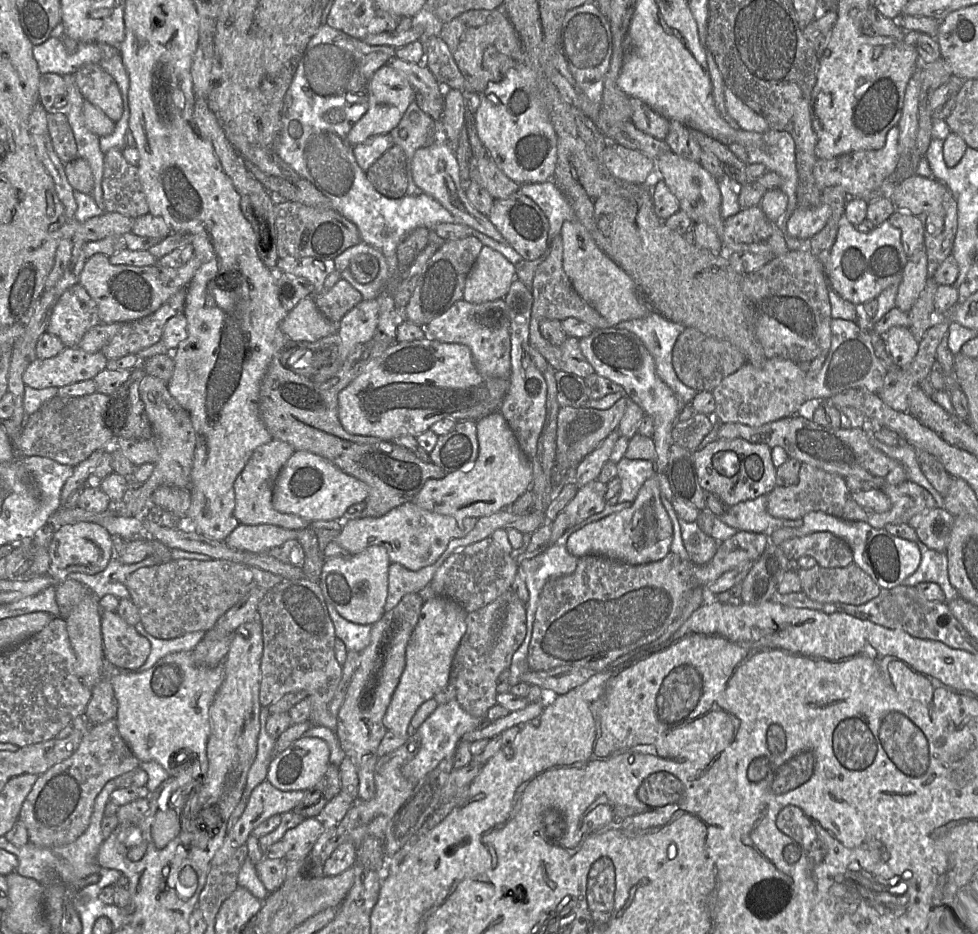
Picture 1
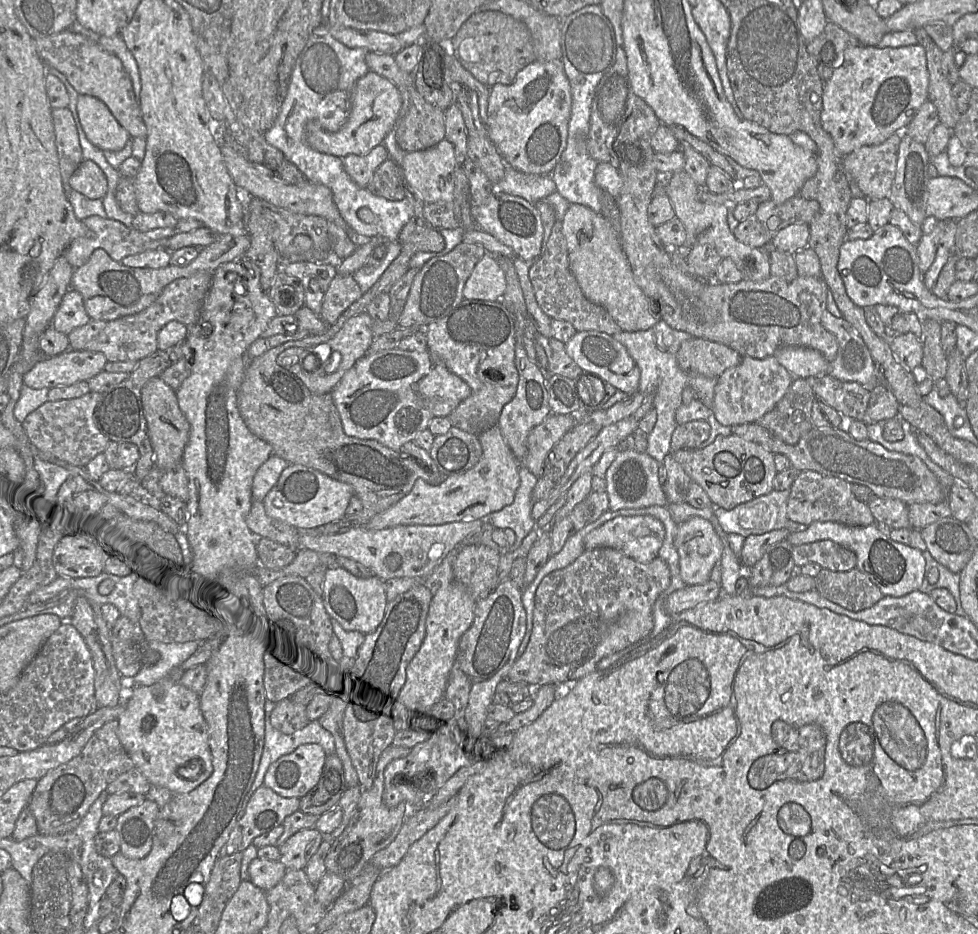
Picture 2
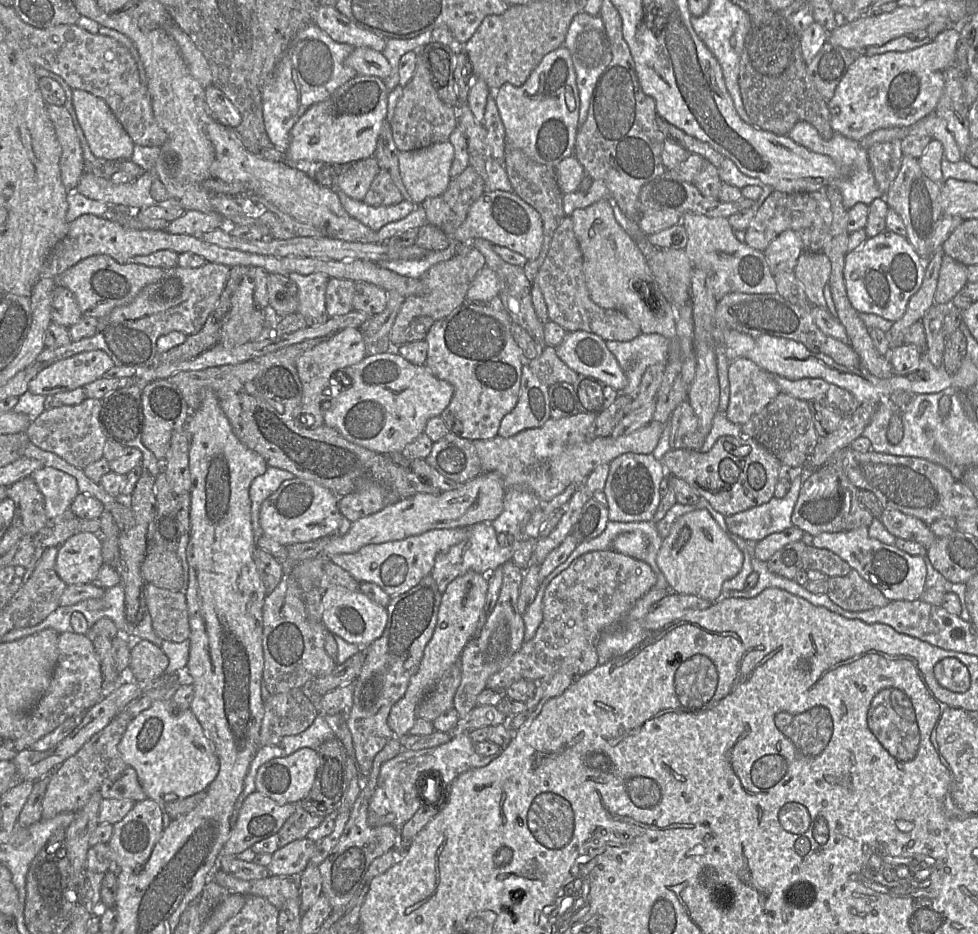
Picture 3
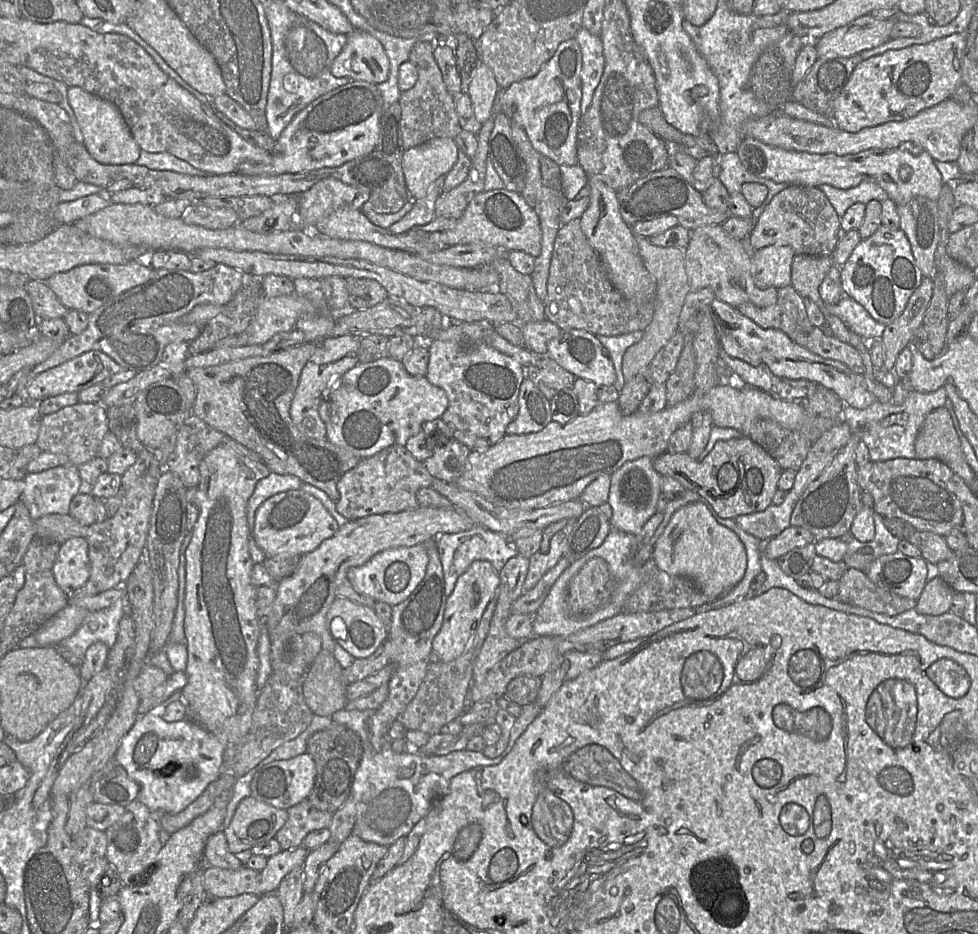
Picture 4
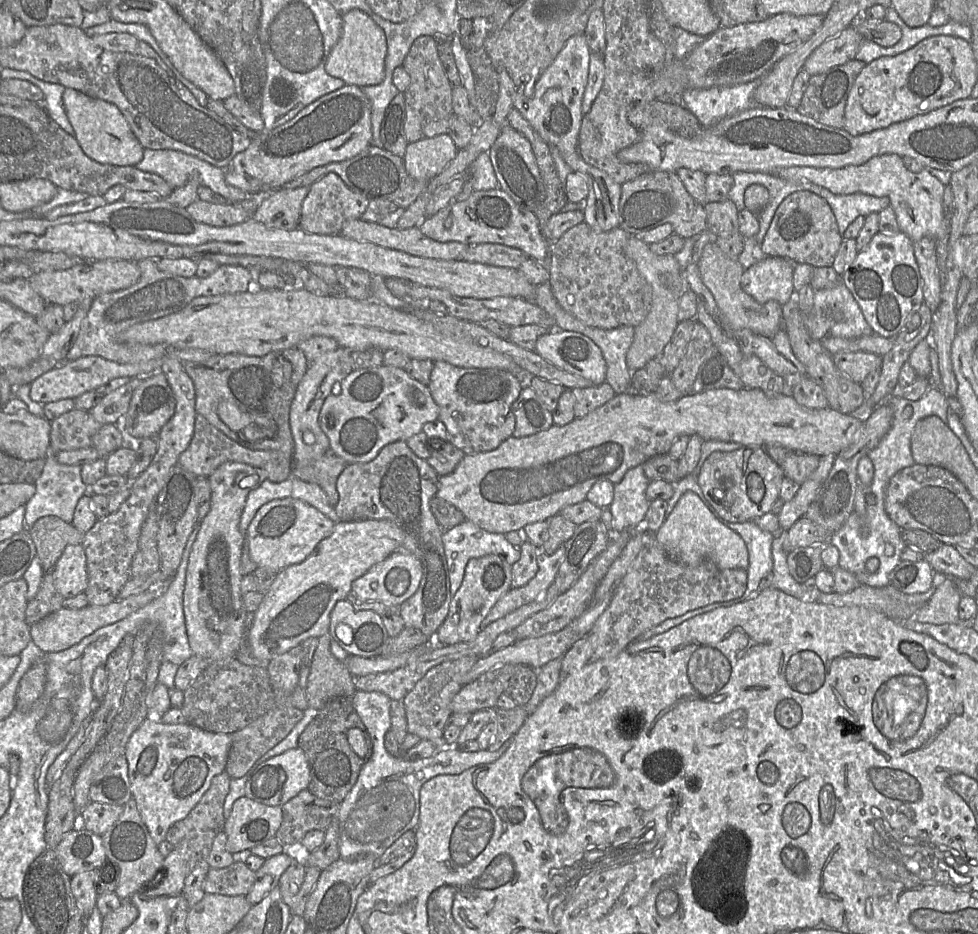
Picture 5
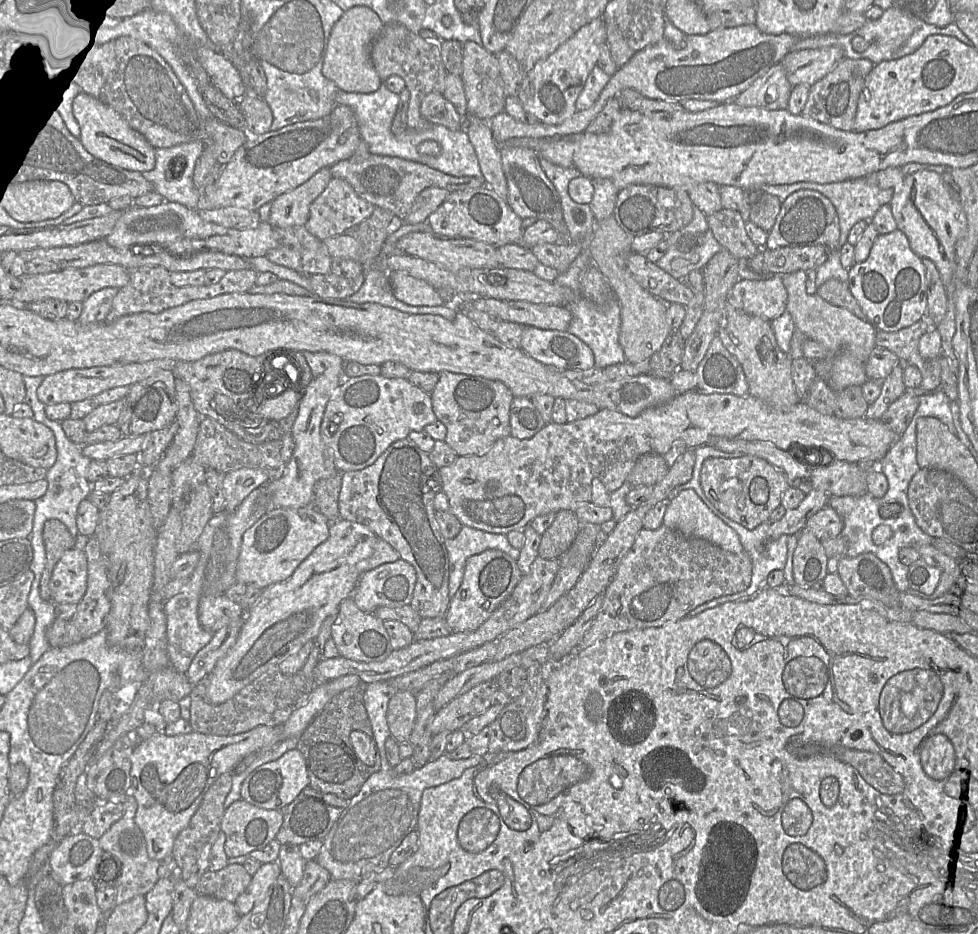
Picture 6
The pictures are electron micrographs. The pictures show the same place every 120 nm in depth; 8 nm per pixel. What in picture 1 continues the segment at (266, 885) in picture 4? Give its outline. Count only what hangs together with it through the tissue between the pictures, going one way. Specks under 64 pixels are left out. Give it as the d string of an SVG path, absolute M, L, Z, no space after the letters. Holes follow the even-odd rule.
M319 817L305 818L298 826L286 831L282 838L285 860L298 860L308 856L322 831L323 821Z

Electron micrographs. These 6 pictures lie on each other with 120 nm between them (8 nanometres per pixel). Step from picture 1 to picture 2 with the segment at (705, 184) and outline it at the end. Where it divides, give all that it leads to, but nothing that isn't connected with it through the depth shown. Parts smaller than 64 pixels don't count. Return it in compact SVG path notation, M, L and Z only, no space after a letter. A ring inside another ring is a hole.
M684 170L676 172L674 174L672 174L672 175L662 176L662 178L665 179L666 194L668 195L668 197L669 197L672 205L673 205L676 217L682 222L682 224L684 225L685 231L686 231L686 243L685 243L684 246L693 247L696 243L712 245L722 259L729 258L729 259L731 259L735 263L737 268L743 274L743 279L752 280L752 281L763 281L763 280L765 280L765 279L767 279L767 278L769 278L771 276L771 274L770 274L770 259L769 259L769 255L767 254L766 249L765 248L751 247L751 246L748 246L748 245L746 245L746 244L744 244L744 243L742 243L742 242L740 242L740 241L738 241L736 239L736 237L733 235L733 233L730 230L730 227L728 225L728 208L725 205L722 205L722 204L711 204L711 203L705 203L705 202L701 201L699 199L699 197L698 197L698 193L699 193L700 189L706 189L706 188L699 187L694 182L694 180Z

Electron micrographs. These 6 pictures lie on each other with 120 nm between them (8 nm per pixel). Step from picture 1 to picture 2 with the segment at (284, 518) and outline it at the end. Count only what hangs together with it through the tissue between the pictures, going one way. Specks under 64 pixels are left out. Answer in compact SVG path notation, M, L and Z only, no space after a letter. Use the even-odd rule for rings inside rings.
M252 501L246 523L256 538L267 538L298 551L300 530L266 514L264 502Z

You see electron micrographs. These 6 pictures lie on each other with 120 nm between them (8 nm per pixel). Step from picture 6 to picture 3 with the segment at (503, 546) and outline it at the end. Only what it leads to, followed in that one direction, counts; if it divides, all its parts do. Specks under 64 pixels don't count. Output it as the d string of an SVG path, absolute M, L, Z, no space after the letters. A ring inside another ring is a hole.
M481 522L472 526L467 526L468 536L465 540L451 547L447 552L440 553L433 566L431 575L437 584L439 592L445 592L447 586L455 578L464 575L469 571L474 571L482 575L489 575L505 562L511 561L514 547L502 547L497 541L497 532L489 522Z

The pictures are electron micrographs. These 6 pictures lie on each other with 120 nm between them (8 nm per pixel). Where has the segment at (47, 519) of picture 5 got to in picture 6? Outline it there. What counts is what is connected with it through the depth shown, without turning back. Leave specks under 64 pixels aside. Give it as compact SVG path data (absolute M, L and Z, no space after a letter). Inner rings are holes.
M49 519L44 523L42 537L46 557L39 592L41 598L46 601L51 600L49 580L53 568L62 554L74 547L76 537L73 537L67 527L57 519Z

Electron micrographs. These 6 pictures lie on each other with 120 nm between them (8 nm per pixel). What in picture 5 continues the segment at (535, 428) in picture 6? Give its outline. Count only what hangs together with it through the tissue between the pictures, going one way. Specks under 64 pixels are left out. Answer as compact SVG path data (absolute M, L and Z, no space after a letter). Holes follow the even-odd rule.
M524 385L511 406L515 416L513 437L520 438L545 431L553 424L552 413L545 407L534 390Z

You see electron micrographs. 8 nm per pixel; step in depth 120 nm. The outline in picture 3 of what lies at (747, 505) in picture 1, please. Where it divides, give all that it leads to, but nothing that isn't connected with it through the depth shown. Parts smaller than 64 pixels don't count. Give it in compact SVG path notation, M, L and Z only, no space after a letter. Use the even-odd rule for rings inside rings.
M812 469L796 471L790 488L783 498L775 496L765 504L725 517L729 531L746 541L760 541L770 534L792 526L791 515L799 496L801 485Z

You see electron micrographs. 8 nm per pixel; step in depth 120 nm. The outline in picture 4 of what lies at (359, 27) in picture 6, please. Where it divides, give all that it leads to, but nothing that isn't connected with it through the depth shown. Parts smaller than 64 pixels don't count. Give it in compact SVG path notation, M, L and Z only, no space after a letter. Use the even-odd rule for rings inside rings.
M355 29L331 66L333 76L373 84L387 80L390 61L381 42L366 31Z

